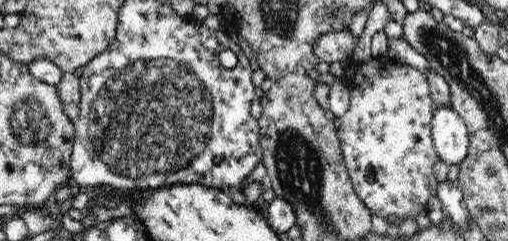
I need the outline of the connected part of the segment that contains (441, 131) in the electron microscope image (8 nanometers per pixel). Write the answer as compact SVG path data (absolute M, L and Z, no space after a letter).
M442 105L433 109L431 137L438 160L459 164L466 158L469 149L469 134L458 111L451 105Z

